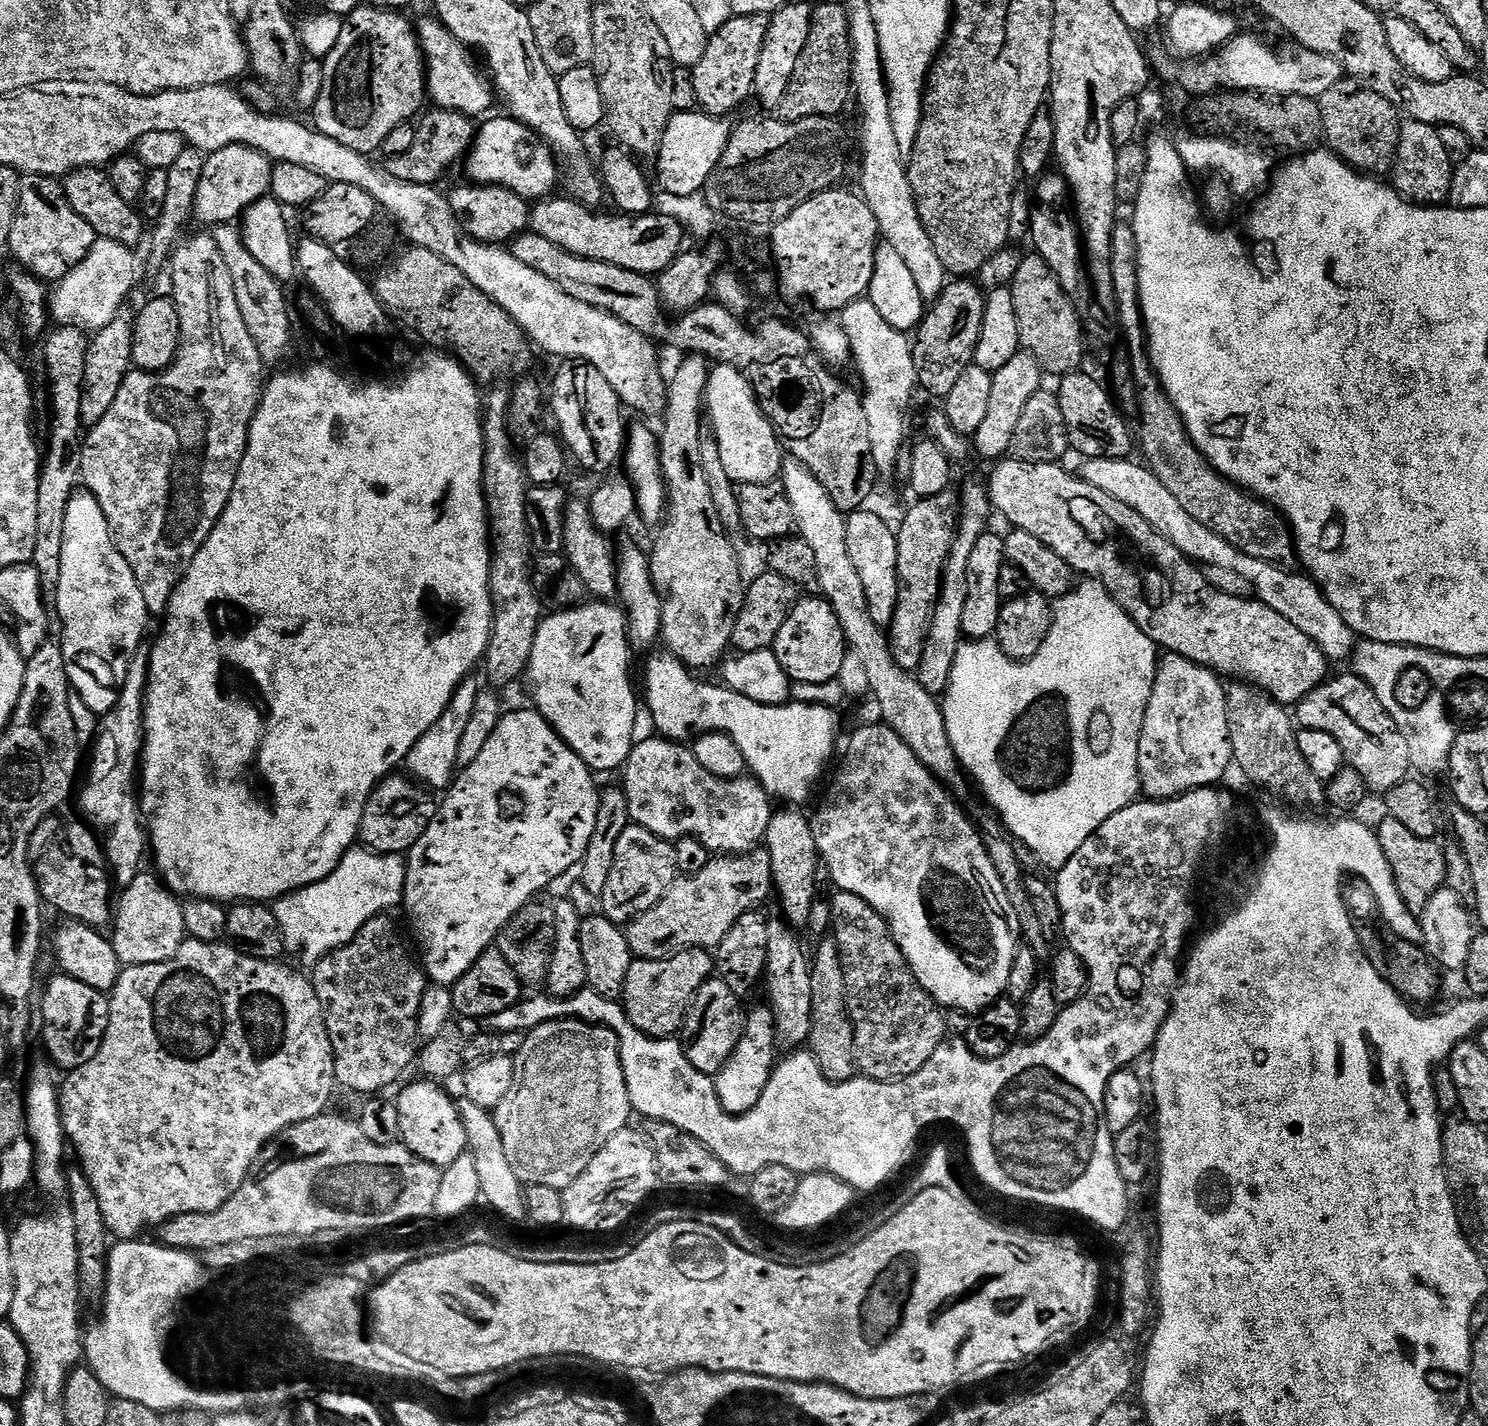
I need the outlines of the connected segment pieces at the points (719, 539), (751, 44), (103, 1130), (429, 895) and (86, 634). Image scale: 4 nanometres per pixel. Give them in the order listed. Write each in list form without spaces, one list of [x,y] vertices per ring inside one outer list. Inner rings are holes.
[[[688,354],[670,376],[666,384],[666,399],[662,409],[664,429],[659,429],[660,474],[666,489],[666,515],[659,525],[660,533],[650,547],[650,574],[657,586],[662,586],[662,644],[673,656],[678,657],[689,670],[712,668],[725,659],[732,643],[732,631],[738,610],[742,610],[745,581],[740,581],[740,564],[736,552],[728,541],[729,529],[724,527],[714,506],[714,497],[702,470],[702,409],[706,404],[710,361],[707,356]]]
[[[764,14],[755,16],[733,15],[718,31],[708,37],[706,54],[698,58],[691,68],[697,105],[710,116],[731,117],[735,108],[743,106],[752,96],[754,74],[762,55],[762,42],[766,42],[769,17]]]
[[[185,939],[178,954],[166,962],[125,967],[111,990],[108,1005],[110,1022],[106,1038],[102,1046],[98,1046],[98,1054],[94,1054],[86,1066],[71,1069],[60,1084],[60,1123],[64,1126],[71,1151],[80,1155],[79,1167],[84,1169],[98,1194],[104,1225],[113,1237],[120,1240],[143,1237],[147,1228],[159,1229],[166,1221],[182,1214],[206,1214],[226,1206],[234,1190],[252,1175],[262,1149],[290,1126],[325,1115],[327,1108],[324,1107],[331,1102],[332,1091],[337,1091],[336,1055],[316,988],[305,973],[303,976],[287,968],[284,962],[259,960],[228,942],[211,944]]]
[[[531,707],[520,708],[517,712],[505,711],[500,717],[494,734],[482,746],[478,758],[470,762],[452,781],[450,787],[443,793],[436,809],[436,816],[426,826],[422,838],[406,854],[406,882],[404,883],[404,898],[402,908],[408,911],[408,920],[412,923],[412,932],[424,951],[422,955],[422,967],[431,983],[436,986],[451,986],[456,984],[482,953],[497,943],[497,936],[510,921],[519,914],[524,906],[541,895],[543,888],[548,888],[559,876],[564,876],[568,871],[575,869],[581,863],[586,854],[586,846],[590,846],[590,834],[594,834],[594,822],[598,822],[598,802],[601,789],[596,788],[597,777],[591,768],[570,750],[568,745],[557,732],[552,729],[550,722],[541,712]]]
[[[87,490],[77,491],[66,510],[66,542],[62,542],[62,582],[58,582],[54,612],[55,615],[60,615],[60,620],[64,623],[62,643],[66,674],[72,690],[82,696],[90,710],[97,714],[108,712],[118,702],[120,687],[126,682],[130,658],[134,658],[136,651],[145,643],[144,631],[148,628],[150,613],[146,598],[142,598],[138,578],[134,578],[134,570],[130,570],[130,562],[126,562],[118,546],[114,546],[106,514],[102,514],[98,502]]]

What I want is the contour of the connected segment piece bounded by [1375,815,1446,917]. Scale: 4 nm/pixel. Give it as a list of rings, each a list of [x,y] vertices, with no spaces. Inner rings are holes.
[[[1385,815],[1383,819],[1380,828],[1375,829],[1378,842],[1382,846],[1382,854],[1386,854],[1386,862],[1390,862],[1390,870],[1396,879],[1398,894],[1402,894],[1404,906],[1420,917],[1431,896],[1439,888],[1445,887],[1444,848],[1436,840],[1418,838],[1418,834],[1410,834],[1410,830],[1406,830],[1406,826],[1402,826],[1402,822],[1392,816]]]

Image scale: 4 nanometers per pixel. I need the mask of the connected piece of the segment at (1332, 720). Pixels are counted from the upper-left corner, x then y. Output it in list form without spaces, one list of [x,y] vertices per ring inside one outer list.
[[[1355,674],[1336,676],[1324,681],[1294,708],[1294,719],[1300,728],[1326,730],[1342,746],[1347,767],[1358,770],[1366,778],[1366,786],[1373,793],[1387,794],[1394,786],[1409,779],[1413,771],[1410,747],[1399,733],[1394,719],[1379,702],[1374,690]]]

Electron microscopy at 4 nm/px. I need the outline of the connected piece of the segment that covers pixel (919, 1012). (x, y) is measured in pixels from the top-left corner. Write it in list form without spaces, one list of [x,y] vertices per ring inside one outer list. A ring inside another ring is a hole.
[[[837,891],[835,895],[830,900],[831,931],[846,974],[856,1067],[869,1080],[901,1080],[922,1070],[930,1062],[930,1054],[946,1039],[944,1012],[916,981],[878,910],[853,892]]]

